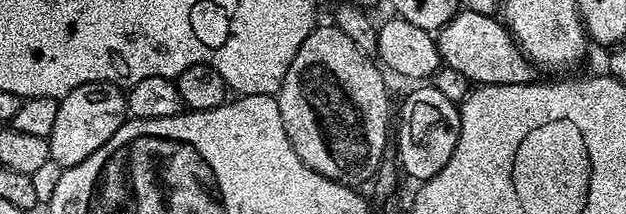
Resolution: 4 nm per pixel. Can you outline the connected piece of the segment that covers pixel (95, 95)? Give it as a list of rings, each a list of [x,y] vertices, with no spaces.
[[[109,81],[82,83],[82,87],[74,87],[74,91],[59,98],[59,103],[54,131],[50,131],[47,139],[52,160],[63,170],[82,163],[82,159],[90,159],[90,155],[94,155],[94,151],[98,151],[98,147],[102,147],[129,116],[125,90]]]

